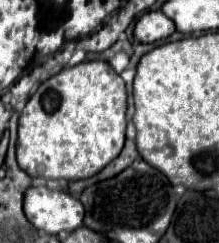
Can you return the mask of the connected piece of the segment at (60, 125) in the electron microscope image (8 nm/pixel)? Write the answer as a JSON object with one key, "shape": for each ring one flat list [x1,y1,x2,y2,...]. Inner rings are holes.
{"shape":[[83,61,43,81,19,117,17,163,29,177,87,179,111,163,125,143,125,83,107,61]]}

